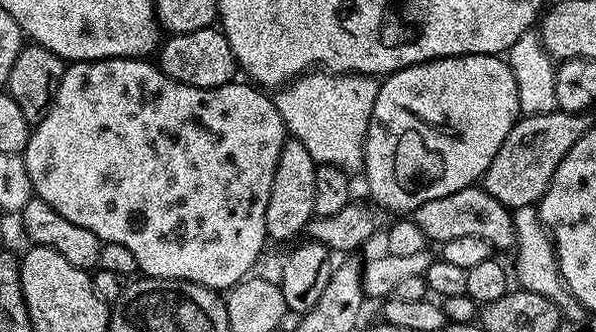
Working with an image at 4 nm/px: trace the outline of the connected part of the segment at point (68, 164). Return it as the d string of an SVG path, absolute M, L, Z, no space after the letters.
M147 58L76 60L64 67L61 86L51 103L49 114L45 114L41 123L34 125L27 143L25 161L34 195L53 206L53 210L57 210L61 218L69 218L69 222L85 226L85 230L93 230L99 240L127 247L133 253L133 258L137 258L139 272L144 277L153 280L188 280L190 284L200 284L206 288L230 290L252 271L250 268L258 262L259 255L263 252L263 243L268 243L265 206L269 206L273 174L279 165L283 142L288 139L289 133L283 127L283 119L274 99L254 83L232 82L216 88L198 88L166 76L158 66L149 61Z

